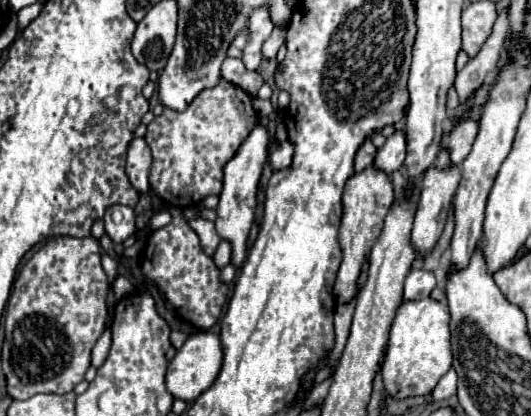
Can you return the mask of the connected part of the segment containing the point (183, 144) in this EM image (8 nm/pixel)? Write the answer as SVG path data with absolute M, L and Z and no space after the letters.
M221 79L221 83L213 89L201 91L195 101L185 111L175 109L163 109L159 117L155 117L147 125L145 141L149 143L153 151L153 167L151 167L151 189L153 193L171 207L195 207L199 205L207 195L219 195L223 189L223 165L233 157L241 141L247 137L251 127L257 121L257 113L251 105L251 97L237 85Z

